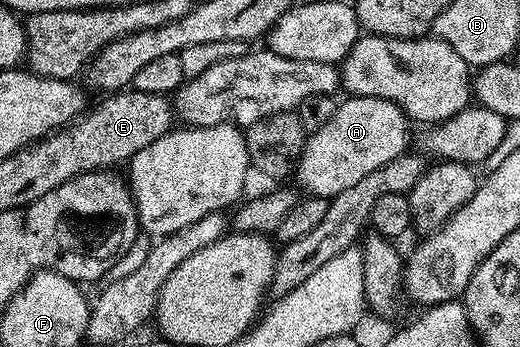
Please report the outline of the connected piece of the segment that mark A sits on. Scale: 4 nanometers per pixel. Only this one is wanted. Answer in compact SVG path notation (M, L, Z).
M349 96L335 110L335 118L319 130L308 133L305 149L295 165L296 183L308 195L332 198L356 186L366 174L387 166L395 158L406 155L411 121L405 112L383 98Z

